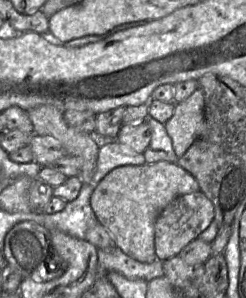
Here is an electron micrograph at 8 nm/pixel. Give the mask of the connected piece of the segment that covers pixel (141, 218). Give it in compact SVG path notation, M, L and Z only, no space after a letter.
M158 161L112 169L96 185L90 205L97 221L110 233L115 246L127 256L152 263L158 259L154 248L154 227L161 211L178 196L200 190L197 180L176 163Z

